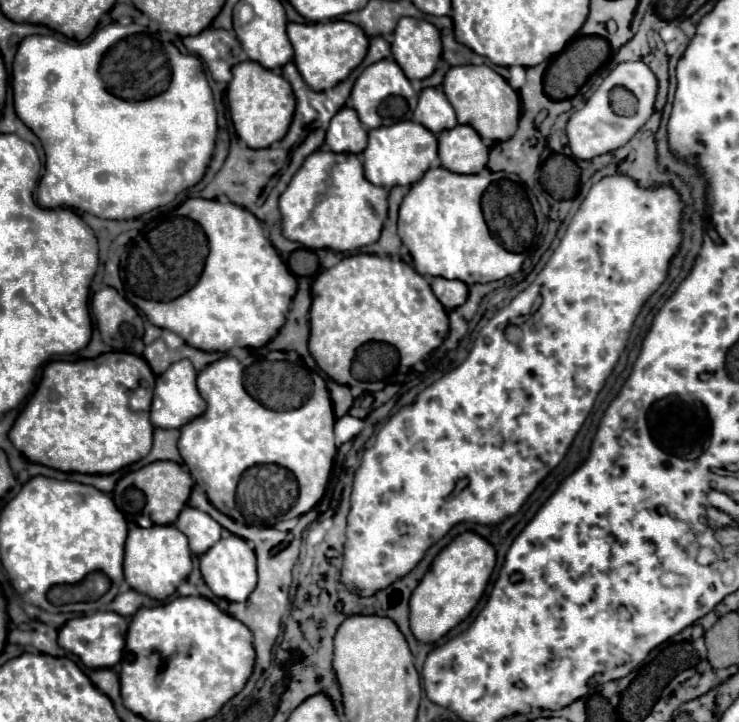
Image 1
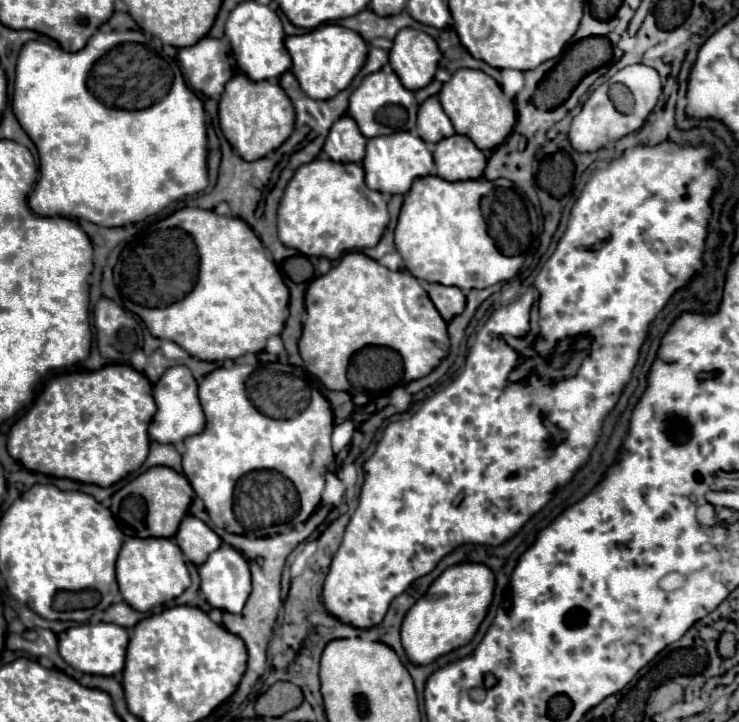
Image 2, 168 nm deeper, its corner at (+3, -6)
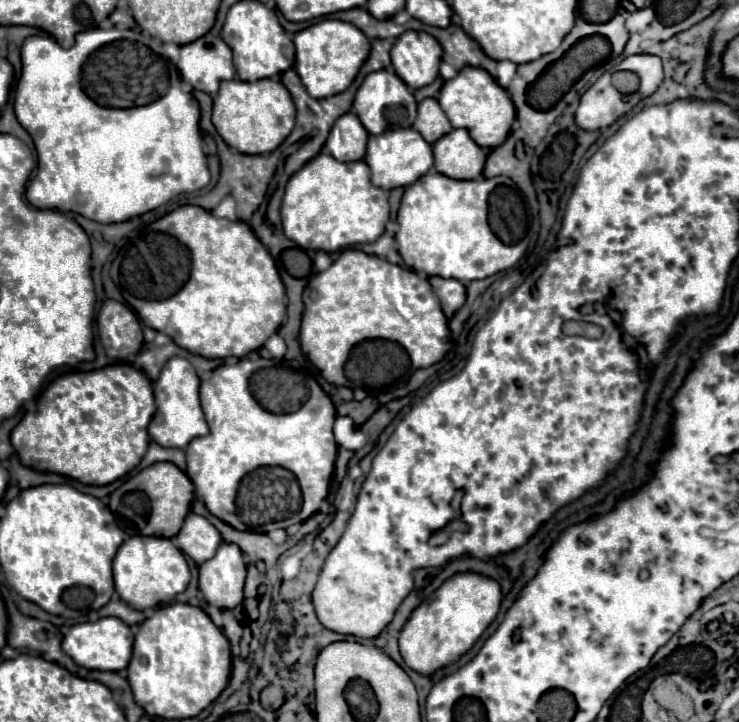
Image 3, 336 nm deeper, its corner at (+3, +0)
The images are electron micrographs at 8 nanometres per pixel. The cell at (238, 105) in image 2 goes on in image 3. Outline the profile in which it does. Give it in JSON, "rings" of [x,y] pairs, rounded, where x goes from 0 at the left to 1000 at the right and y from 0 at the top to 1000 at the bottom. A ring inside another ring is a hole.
{"rings":[[[356,108],[348,114],[302,114],[288,144],[288,175],[296,188],[326,213],[369,211],[399,175],[399,144],[391,125],[378,111]]]}

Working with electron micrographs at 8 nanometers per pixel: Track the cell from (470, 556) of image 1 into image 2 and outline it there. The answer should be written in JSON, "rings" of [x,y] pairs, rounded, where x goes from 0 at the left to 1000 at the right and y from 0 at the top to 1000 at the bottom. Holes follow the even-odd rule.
{"rings":[[[621,778],[608,784],[605,789],[597,792],[594,801],[586,803],[586,809],[581,812],[581,817],[575,820],[575,825],[570,825],[551,848],[545,867],[543,867],[543,886],[545,886],[545,898],[553,909],[556,917],[562,920],[581,920],[589,911],[610,903],[613,898],[621,898],[627,892],[632,892],[640,878],[645,875],[648,864],[654,861],[659,842],[664,837],[667,828],[667,814],[670,814],[670,798],[664,792],[664,787],[659,787],[656,781],[643,781],[643,778]]]}

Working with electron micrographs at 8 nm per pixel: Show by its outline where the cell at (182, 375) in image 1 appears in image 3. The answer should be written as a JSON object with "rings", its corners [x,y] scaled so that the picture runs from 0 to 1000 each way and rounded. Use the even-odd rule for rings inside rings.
{"rings":[[[231,496],[223,504],[218,521],[207,529],[207,546],[212,560],[212,571],[202,587],[202,604],[207,612],[221,620],[250,623],[261,607],[283,601],[283,590],[275,579],[269,557],[269,524],[264,518],[264,510],[250,496]]]}

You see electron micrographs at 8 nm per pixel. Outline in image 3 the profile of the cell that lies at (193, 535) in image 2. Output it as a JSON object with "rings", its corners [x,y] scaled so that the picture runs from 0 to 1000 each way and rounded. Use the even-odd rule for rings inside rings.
{"rings":[[[258,709],[250,717],[248,734],[234,748],[248,767],[261,773],[267,781],[275,781],[291,770],[299,753],[299,740],[291,734],[286,723],[280,723],[280,717]]]}

